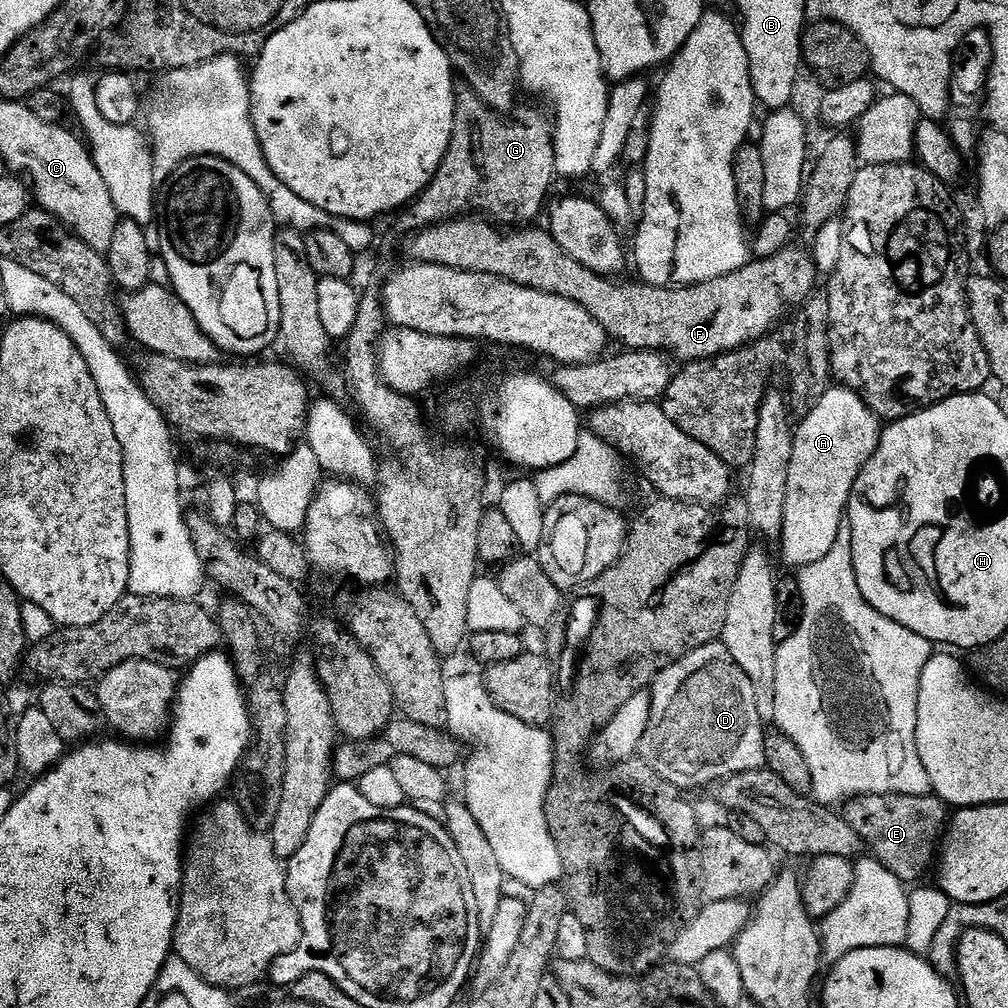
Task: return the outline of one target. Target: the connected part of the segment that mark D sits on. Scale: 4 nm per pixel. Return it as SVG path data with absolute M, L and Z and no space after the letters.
M723 643L707 644L661 667L650 685L650 695L650 720L642 734L638 756L666 782L681 790L704 788L707 784L719 785L721 780L739 772L765 767L766 728L760 725L762 717L756 709L754 686L750 686L750 678L742 674L742 666L730 658L730 650L726 650Z

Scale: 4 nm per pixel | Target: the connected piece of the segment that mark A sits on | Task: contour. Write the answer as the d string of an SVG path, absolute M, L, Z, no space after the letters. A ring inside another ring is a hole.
M843 386L829 387L828 392L810 410L808 416L799 421L792 438L792 461L790 462L790 478L786 482L786 510L784 511L784 529L780 532L778 547L784 555L786 563L792 570L799 570L818 562L818 558L826 558L826 554L838 538L838 530L845 527L848 499L854 490L854 482L858 478L860 468L874 454L880 441L881 421L868 409L866 402Z

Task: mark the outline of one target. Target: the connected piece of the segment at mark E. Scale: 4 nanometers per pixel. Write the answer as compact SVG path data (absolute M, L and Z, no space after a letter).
M929 794L927 796L858 796L847 801L848 809L842 812L849 826L860 835L864 841L864 847L870 853L879 867L890 870L905 882L920 882L924 876L924 871L928 867L933 867L938 856L938 845L946 831L946 825L950 820L950 808L939 796Z

